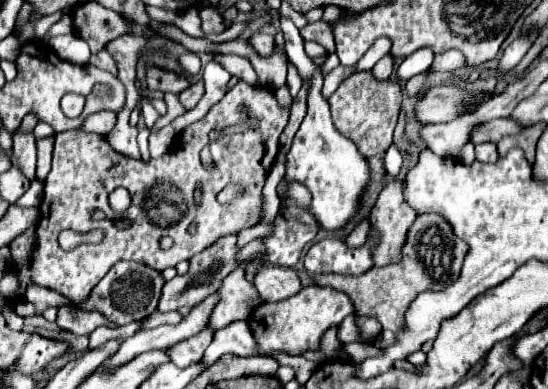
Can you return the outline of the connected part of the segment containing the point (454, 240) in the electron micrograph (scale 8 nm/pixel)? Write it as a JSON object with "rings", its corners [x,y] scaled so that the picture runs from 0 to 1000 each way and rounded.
{"rings":[[[766,553],[745,594],[745,625],[737,640],[737,671],[708,686],[679,686],[664,707],[635,712],[635,707],[588,707],[577,712],[577,728],[588,738],[606,738],[613,748],[631,753],[650,784],[650,810],[686,815],[697,846],[712,846],[726,856],[734,841],[737,805],[745,784],[770,748],[803,748],[832,722],[839,707],[847,661],[854,650],[854,630],[836,614],[821,578],[799,553]]]}

